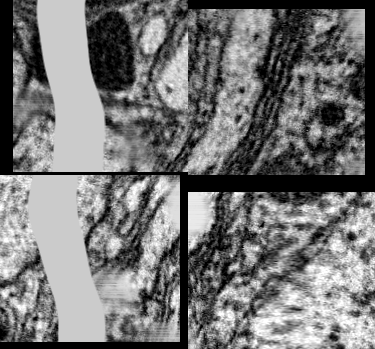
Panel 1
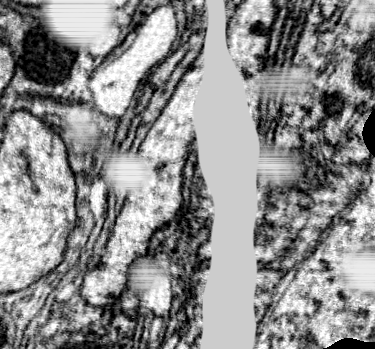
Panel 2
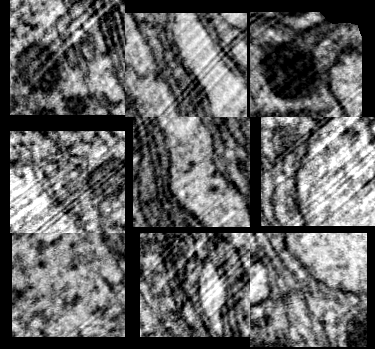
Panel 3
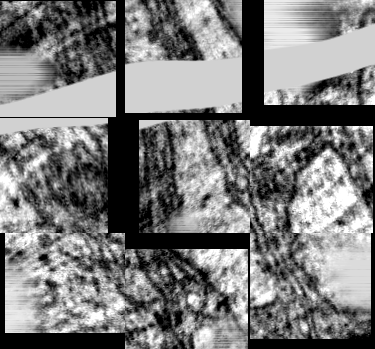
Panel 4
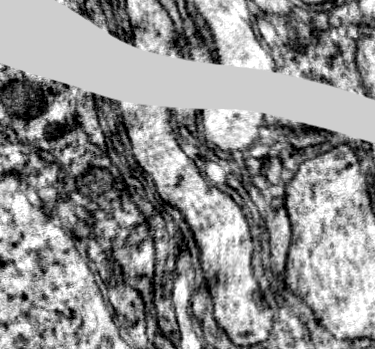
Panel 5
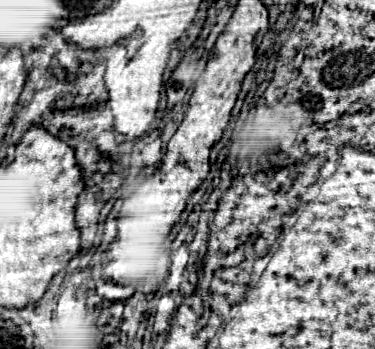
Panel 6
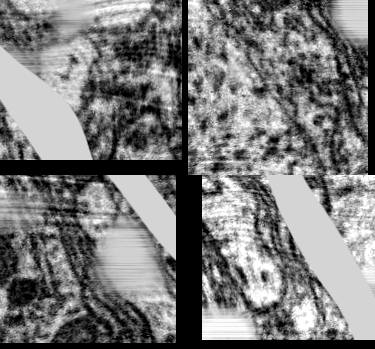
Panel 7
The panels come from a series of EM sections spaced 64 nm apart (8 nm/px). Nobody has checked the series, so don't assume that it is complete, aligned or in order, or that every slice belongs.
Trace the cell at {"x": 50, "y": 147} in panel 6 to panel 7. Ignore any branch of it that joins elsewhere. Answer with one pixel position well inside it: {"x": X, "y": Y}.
{"x": 372, "y": 217}

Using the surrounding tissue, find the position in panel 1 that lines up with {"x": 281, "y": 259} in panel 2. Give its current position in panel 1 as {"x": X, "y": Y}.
{"x": 256, "y": 270}

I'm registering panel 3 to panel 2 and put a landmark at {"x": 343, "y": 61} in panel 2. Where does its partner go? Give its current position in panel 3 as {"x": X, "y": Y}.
{"x": 69, "y": 67}

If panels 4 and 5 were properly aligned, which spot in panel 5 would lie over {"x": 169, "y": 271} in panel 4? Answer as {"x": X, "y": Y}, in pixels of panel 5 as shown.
{"x": 165, "y": 236}

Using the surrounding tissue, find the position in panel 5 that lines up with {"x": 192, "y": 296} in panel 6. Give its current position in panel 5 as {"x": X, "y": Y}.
{"x": 163, "y": 329}

